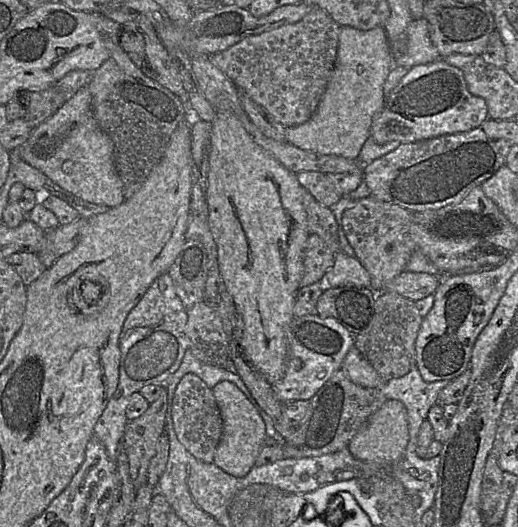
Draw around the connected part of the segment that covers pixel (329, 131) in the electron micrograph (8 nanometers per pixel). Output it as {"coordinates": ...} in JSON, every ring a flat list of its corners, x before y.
{"coordinates":[[351,27,340,28,335,67,326,90,312,116,304,123,285,127,286,141,300,149,322,155,338,155,357,159,363,144,370,137,374,118,385,104,384,86,394,67,394,58,382,27,369,31,358,31]]}

